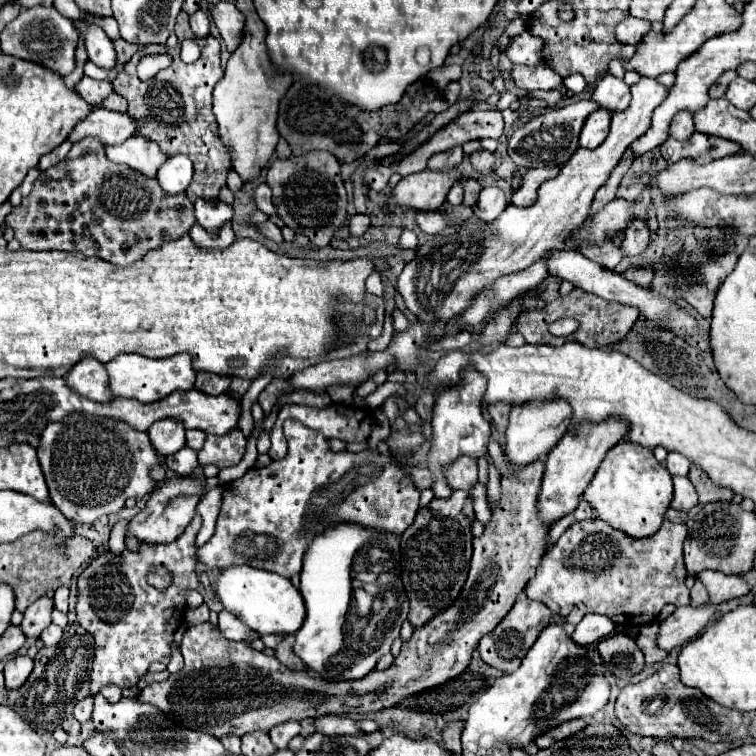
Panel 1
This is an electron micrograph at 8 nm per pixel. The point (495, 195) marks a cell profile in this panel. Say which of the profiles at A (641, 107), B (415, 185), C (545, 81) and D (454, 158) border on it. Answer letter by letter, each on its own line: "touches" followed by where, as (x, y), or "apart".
A: touches (491, 220)
B: apart
C: apart
D: apart

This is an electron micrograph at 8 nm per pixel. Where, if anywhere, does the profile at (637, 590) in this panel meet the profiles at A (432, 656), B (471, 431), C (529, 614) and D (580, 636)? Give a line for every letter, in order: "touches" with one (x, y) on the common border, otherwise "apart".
A: touches (534, 573)
B: apart
C: touches (541, 603)
D: touches (604, 615)

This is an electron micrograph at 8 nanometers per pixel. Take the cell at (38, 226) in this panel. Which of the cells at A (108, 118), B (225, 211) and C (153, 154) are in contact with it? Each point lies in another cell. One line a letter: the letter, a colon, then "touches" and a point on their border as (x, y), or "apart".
A: touches (91, 137)
B: touches (194, 213)
C: touches (127, 165)

